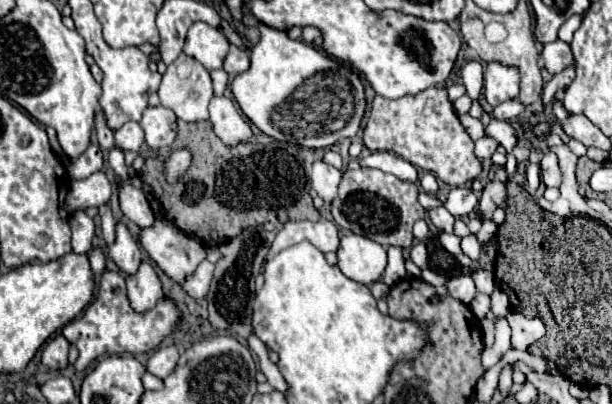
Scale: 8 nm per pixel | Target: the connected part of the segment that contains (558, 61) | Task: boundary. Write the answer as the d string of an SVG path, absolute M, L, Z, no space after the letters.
M556 39L552 43L546 43L542 49L542 59L544 59L544 67L556 75L560 71L564 71L566 67L570 67L574 63L574 55L568 43Z

